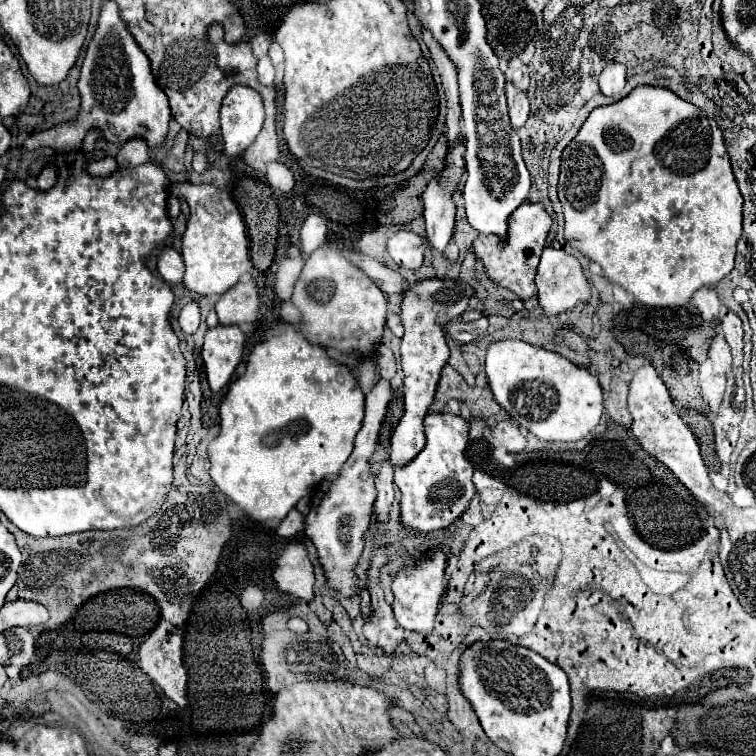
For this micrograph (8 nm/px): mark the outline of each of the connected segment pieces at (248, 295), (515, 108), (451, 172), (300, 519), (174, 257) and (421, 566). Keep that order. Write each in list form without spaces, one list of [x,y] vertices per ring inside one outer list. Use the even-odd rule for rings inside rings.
[[[239,281],[231,291],[225,291],[217,305],[217,317],[221,325],[241,325],[255,323],[259,315],[259,295],[255,283]]]
[[[511,83],[505,85],[507,91],[507,101],[509,101],[509,117],[511,117],[511,125],[513,127],[521,127],[527,121],[529,115],[529,101],[525,91],[515,89]]]
[[[463,139],[455,145],[451,153],[447,153],[445,159],[445,171],[441,173],[439,181],[431,181],[427,185],[427,191],[421,195],[425,203],[425,225],[427,225],[427,241],[433,249],[439,253],[445,251],[451,235],[453,235],[453,223],[455,223],[455,201],[453,193],[457,191],[463,175]]]
[[[291,509],[289,515],[277,527],[277,535],[281,535],[281,537],[295,537],[303,529],[305,529],[305,515],[299,513],[297,509]]]
[[[165,249],[159,255],[159,275],[169,283],[169,285],[181,285],[183,283],[183,257],[175,249]]]
[[[433,553],[429,559],[425,559],[423,563],[417,563],[417,567],[409,567],[405,571],[399,571],[395,581],[393,581],[393,615],[395,621],[409,631],[417,631],[417,633],[429,633],[433,629],[433,617],[437,613],[441,595],[445,593],[445,555]]]

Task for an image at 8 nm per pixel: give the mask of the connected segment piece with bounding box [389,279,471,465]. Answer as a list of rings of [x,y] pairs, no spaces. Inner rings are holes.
[[[423,279],[407,287],[401,299],[401,321],[405,335],[401,339],[401,365],[405,373],[403,395],[405,395],[405,415],[401,417],[395,433],[391,435],[391,463],[405,465],[411,461],[425,445],[423,417],[435,395],[439,373],[449,359],[449,347],[445,341],[445,325],[459,319],[469,307],[471,287],[461,281],[451,279]]]

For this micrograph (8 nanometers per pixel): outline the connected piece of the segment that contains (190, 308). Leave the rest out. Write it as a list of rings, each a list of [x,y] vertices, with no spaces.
[[[191,301],[189,305],[185,305],[179,313],[179,325],[185,333],[195,333],[199,329],[199,321],[201,321],[201,311],[199,305],[195,301]]]

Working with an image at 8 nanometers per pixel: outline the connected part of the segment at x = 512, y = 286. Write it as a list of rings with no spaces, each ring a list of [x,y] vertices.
[[[523,203],[519,209],[513,211],[511,219],[507,221],[507,239],[499,243],[495,235],[479,235],[473,243],[473,253],[477,261],[483,263],[489,281],[497,287],[503,287],[517,295],[521,301],[535,297],[535,283],[533,277],[537,273],[539,257],[545,247],[547,233],[551,229],[551,217],[541,207],[541,203]]]

